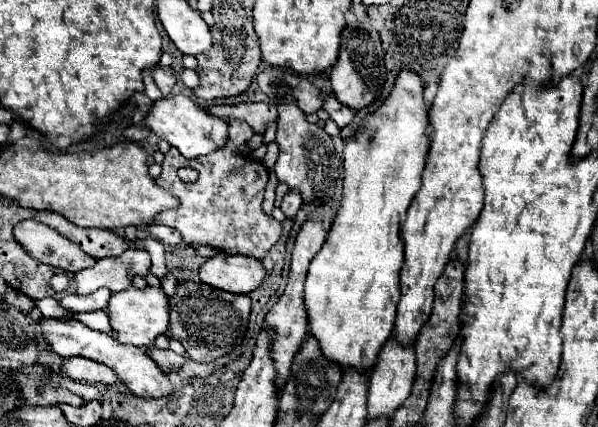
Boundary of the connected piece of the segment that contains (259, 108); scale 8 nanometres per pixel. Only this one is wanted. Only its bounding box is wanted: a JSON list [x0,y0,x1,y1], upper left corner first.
[206,103,278,133]

